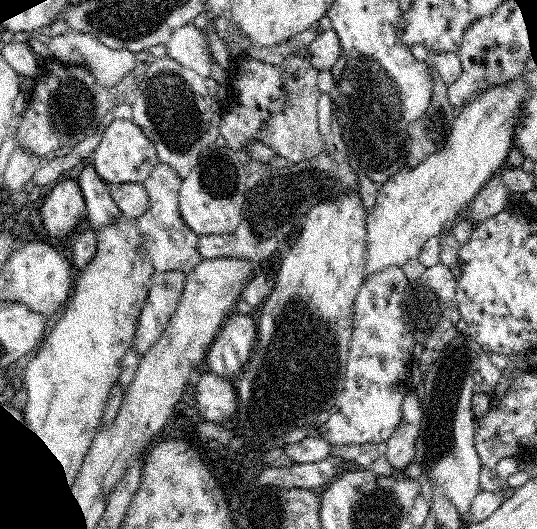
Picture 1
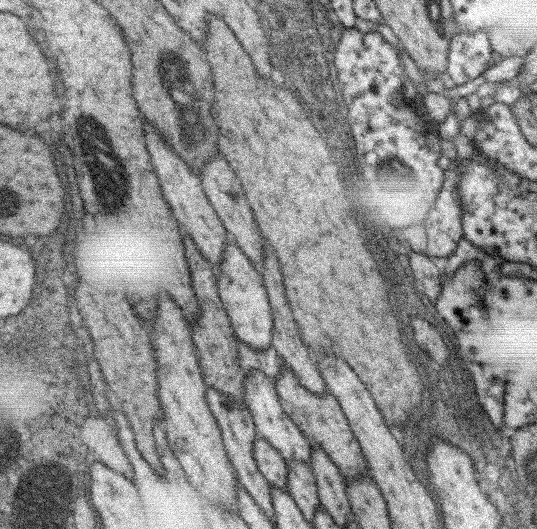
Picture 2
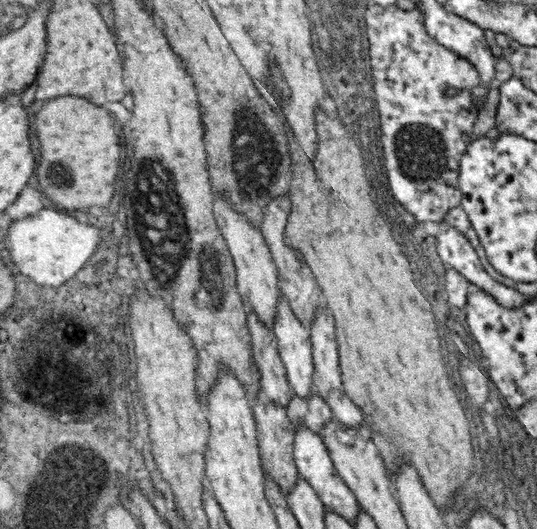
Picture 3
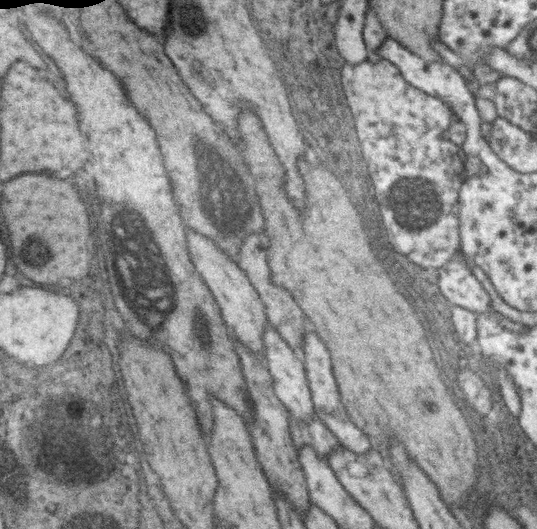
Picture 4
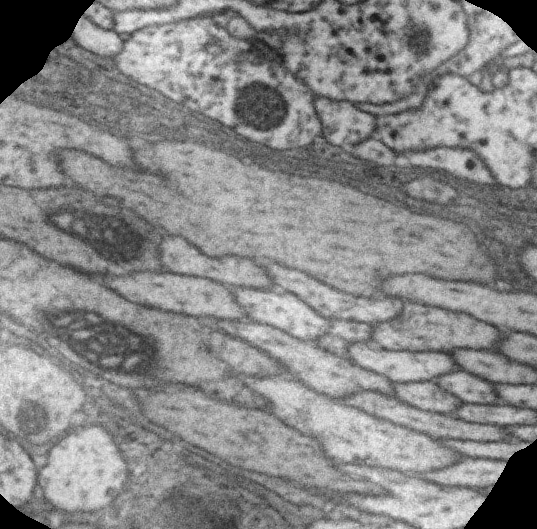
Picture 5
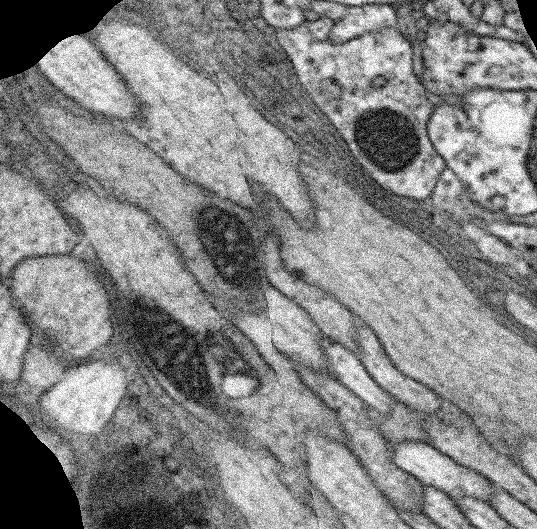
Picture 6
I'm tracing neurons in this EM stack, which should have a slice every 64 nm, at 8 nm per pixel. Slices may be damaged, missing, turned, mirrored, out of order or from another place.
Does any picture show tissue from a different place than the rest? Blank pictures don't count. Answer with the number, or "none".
1

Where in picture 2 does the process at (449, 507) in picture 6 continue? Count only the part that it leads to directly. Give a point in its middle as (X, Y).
(272, 464)

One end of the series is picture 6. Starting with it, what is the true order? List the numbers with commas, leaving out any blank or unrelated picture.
6, 3, 4, 5, 2

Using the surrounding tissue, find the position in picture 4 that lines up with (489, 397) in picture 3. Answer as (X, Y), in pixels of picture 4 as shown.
(494, 408)

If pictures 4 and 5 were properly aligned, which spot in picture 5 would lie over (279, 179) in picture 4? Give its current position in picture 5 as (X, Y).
(148, 186)

